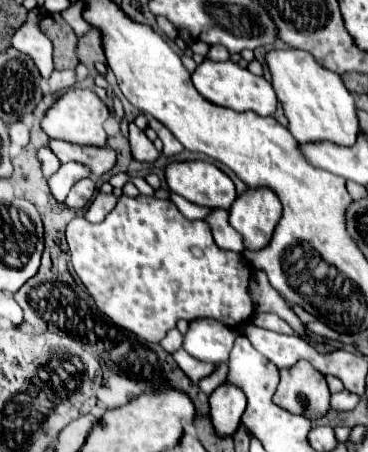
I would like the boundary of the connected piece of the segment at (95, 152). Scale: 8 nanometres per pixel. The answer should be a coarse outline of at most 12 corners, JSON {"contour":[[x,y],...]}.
{"contour":[[49,141],[61,163],[77,161],[101,177],[115,165],[111,147]]}

